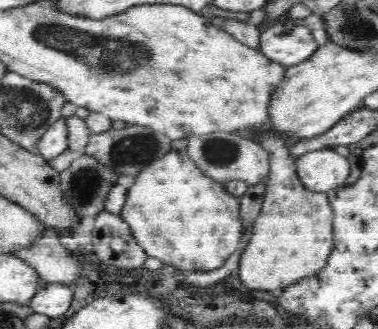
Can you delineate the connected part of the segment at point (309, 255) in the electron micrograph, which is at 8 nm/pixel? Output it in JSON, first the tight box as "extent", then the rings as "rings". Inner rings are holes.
{"extent":[230,126,334,289],"rings":[[[267,126],[230,129],[232,132],[246,130],[252,133],[252,142],[269,153],[270,181],[263,207],[254,221],[252,237],[239,261],[239,277],[251,289],[276,289],[316,275],[326,267],[330,253],[334,251],[334,209],[328,191],[314,191],[306,188],[298,177],[297,159],[292,147],[275,135]],[[296,263],[296,265],[280,265]]]}

